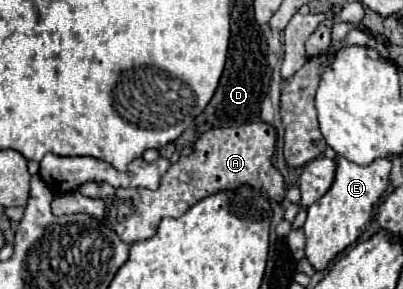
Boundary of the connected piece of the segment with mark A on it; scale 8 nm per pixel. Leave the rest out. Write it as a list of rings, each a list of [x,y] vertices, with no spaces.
[[[252,122],[230,128],[212,128],[196,144],[194,154],[180,156],[178,162],[170,166],[162,184],[156,192],[144,188],[118,188],[110,198],[86,198],[78,190],[66,192],[52,200],[52,210],[56,216],[62,214],[86,214],[100,220],[104,226],[110,226],[122,242],[138,242],[152,238],[162,218],[182,216],[198,200],[214,194],[218,190],[234,190],[240,184],[262,190],[270,200],[284,200],[284,178],[272,164],[276,132],[266,122]]]

